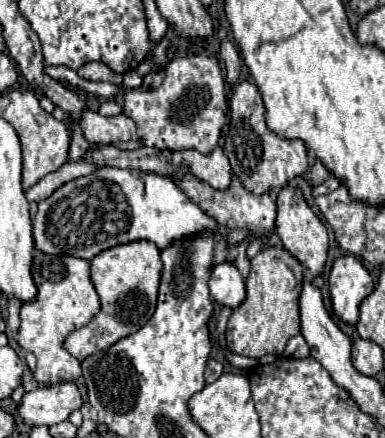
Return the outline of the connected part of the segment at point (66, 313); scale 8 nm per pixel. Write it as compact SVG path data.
M39 250L33 252L33 280L39 290L37 298L21 306L21 328L17 342L23 350L29 350L37 358L35 380L39 384L59 384L73 382L81 376L81 362L71 356L63 342L67 334L79 330L91 322L91 318L101 310L99 296L89 278L91 264L75 256L49 256Z

